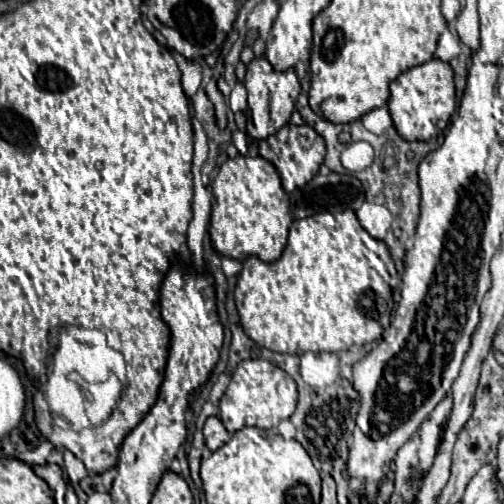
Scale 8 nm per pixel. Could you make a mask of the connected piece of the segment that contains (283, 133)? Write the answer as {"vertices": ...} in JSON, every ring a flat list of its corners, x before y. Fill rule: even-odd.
{"vertices":[[292,123,282,127,276,135,272,135,264,141,258,141,258,149,260,149,260,157,264,157,266,161,270,161,276,167,282,187,288,193,294,191,296,187,302,187,304,183,308,183,314,177,314,173,318,173,318,169,324,161,324,153,326,153,324,139,320,139,320,135,316,135,316,131,312,131,312,127,308,127,308,125,296,127]]}

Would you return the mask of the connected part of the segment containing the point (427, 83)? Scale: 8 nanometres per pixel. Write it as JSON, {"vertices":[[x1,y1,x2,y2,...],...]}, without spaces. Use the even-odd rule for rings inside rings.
{"vertices":[[430,59,422,65,416,65,402,75,398,75,390,83,390,99,388,109,394,121,398,135,406,141,430,141,442,133,456,109,456,95,454,95,454,81,452,81,452,67,440,59]]}

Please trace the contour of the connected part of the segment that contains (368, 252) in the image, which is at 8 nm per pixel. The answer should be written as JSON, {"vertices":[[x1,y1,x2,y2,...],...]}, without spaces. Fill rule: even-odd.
{"vertices":[[346,209,342,213,318,213,312,217,304,217,304,219,296,219,290,225,290,235,288,235,288,245,282,251,280,259,276,259,274,263,264,263,258,257,248,257,242,263,242,271,238,275,238,283,236,283,236,291,234,291,234,299,236,299,236,309,240,315,240,323,244,327,244,333,248,333,248,337,252,341,256,341,260,347,266,347,270,351,278,351,278,353,306,353,306,351,328,351,328,353,336,353,336,351,346,351,352,345,364,345,364,343,372,343,376,339,380,339,384,327,382,321,390,319,390,310,394,306,392,298,392,290,389,285,390,274,387,270,386,263,390,258,388,247,382,240,374,239,369,233,362,228,354,211]]}

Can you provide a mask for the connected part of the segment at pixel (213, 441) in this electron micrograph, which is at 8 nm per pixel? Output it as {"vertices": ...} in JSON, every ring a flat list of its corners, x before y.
{"vertices":[[208,417,206,425,204,425,204,439,210,451,220,449,224,443,228,443,230,433,224,429,222,421,218,417]]}

